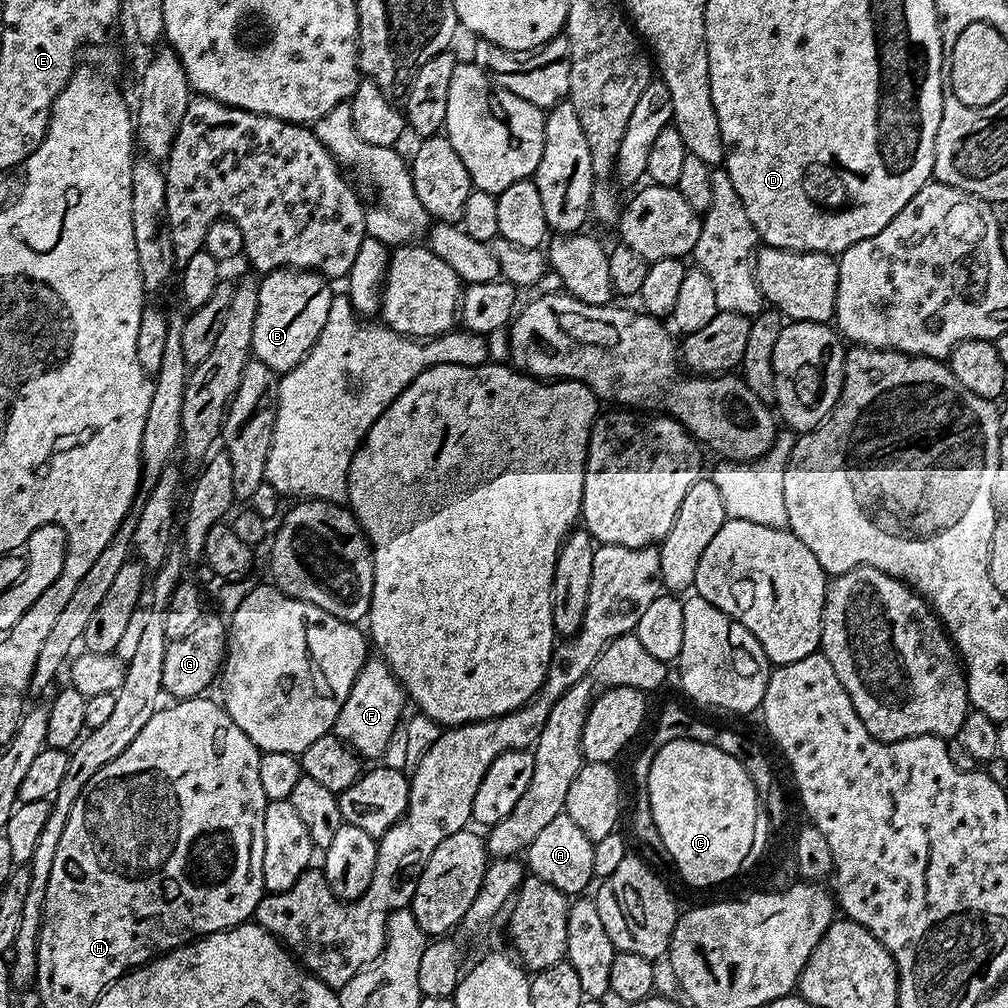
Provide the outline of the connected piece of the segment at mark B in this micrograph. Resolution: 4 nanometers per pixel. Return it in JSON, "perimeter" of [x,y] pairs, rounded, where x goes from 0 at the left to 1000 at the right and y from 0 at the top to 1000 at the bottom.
{"perimeter":[[[275,268],[265,271],[264,278],[267,286],[263,285],[256,296],[249,352],[259,357],[270,369],[281,371],[287,369],[310,346],[312,339],[319,331],[319,323],[323,323],[325,318],[331,290],[330,287],[325,287],[326,279],[313,268]]]}

